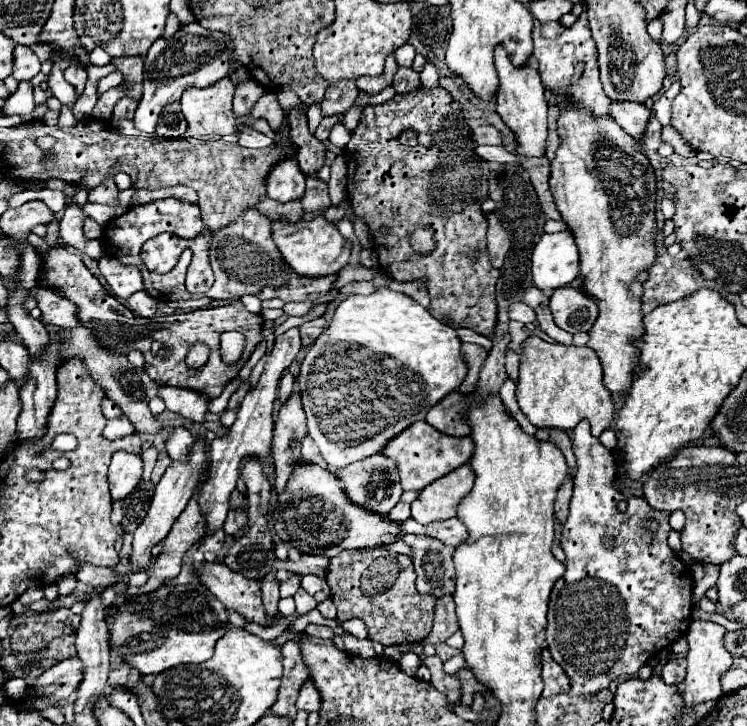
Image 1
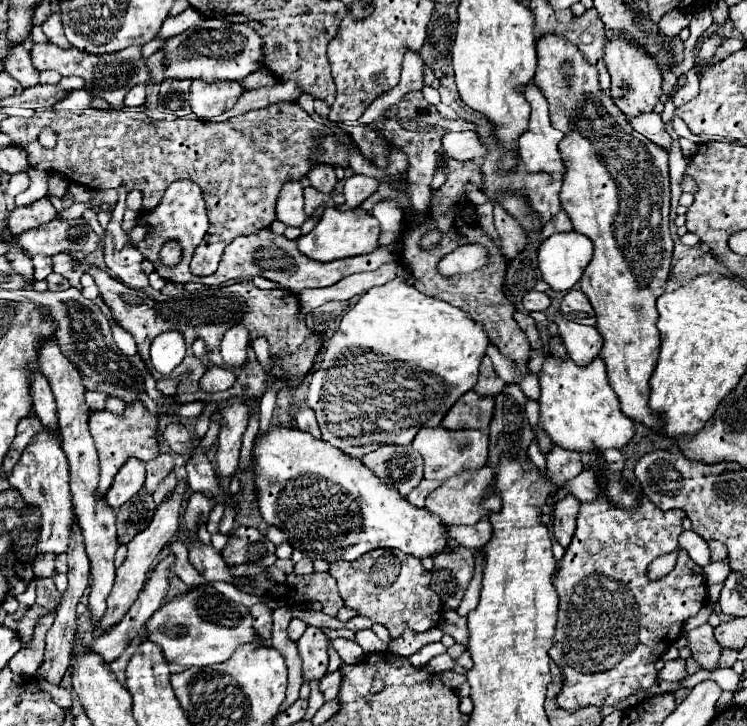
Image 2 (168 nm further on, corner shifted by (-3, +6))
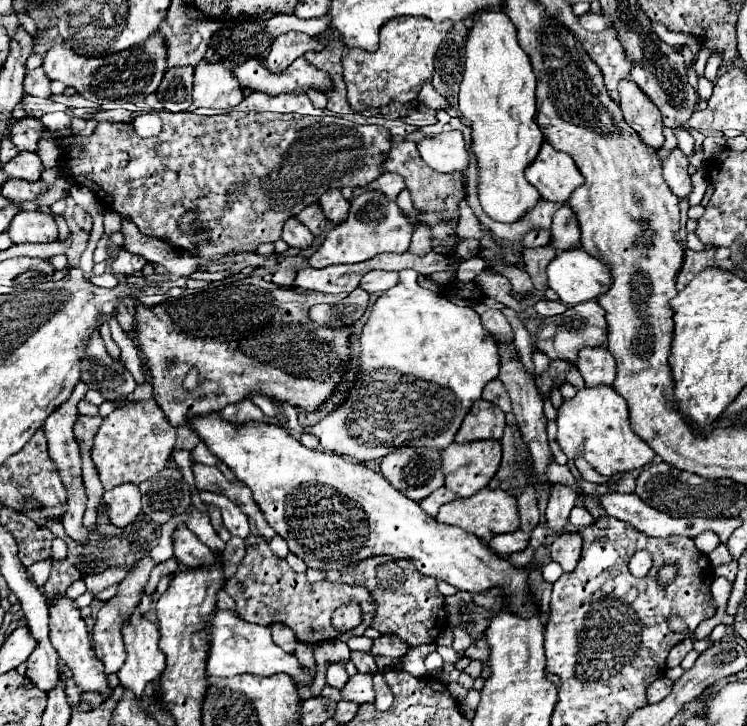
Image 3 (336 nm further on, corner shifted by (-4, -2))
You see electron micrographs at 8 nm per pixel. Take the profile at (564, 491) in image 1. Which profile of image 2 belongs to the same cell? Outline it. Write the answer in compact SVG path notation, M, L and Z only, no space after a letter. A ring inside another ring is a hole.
M565 496L555 504L553 510L553 536L555 540L567 548L573 540L573 532L575 532L575 518L579 512L579 500L575 496Z

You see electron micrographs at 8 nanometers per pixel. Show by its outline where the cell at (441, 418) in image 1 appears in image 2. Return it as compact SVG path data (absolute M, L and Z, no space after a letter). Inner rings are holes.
M467 392L457 400L457 404L443 418L443 428L449 430L465 430L465 428L489 428L493 418L495 400L491 396Z

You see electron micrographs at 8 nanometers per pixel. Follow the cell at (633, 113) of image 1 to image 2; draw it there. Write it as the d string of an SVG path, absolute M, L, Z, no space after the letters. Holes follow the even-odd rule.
M655 112L641 114L637 118L629 118L629 122L645 138L649 138L653 144L657 144L659 148L663 148L665 152L669 152L669 148L673 144L673 138L669 138L669 134L665 130L665 124L663 124L663 120L661 120L659 114L655 114Z

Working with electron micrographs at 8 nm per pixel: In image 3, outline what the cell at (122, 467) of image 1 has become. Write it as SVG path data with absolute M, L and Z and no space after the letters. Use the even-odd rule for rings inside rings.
M132 482L120 484L104 492L104 502L108 504L108 520L116 526L126 526L140 514L140 488Z

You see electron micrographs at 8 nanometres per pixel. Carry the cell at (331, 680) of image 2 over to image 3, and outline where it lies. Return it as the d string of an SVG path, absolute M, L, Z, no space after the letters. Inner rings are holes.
M356 674L348 678L348 682L340 688L342 698L348 702L364 704L374 702L374 690L372 690L372 676L370 674Z

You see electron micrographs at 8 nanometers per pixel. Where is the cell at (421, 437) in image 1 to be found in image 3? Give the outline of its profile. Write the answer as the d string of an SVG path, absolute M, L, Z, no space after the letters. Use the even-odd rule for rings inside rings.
M474 440L470 444L456 444L452 442L450 446L440 450L440 460L442 460L442 474L444 474L444 486L458 496L466 498L472 496L474 492L482 490L488 486L492 476L498 470L502 458L502 448L498 440Z

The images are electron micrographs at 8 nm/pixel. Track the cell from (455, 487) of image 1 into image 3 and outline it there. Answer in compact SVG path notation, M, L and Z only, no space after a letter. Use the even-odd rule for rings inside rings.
M482 488L480 492L476 492L470 498L456 498L450 504L442 504L436 520L442 524L458 526L458 528L462 528L470 534L476 534L480 538L486 538L486 540L498 532L514 532L520 524L516 500L508 492L504 492L502 488L494 488L494 490Z

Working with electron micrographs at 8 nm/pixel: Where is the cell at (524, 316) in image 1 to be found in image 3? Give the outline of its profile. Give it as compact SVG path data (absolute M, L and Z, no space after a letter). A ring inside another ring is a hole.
M538 300L534 304L534 310L536 314L544 316L544 318L550 318L550 316L556 316L556 314L562 314L566 310L566 306L562 302L550 302L550 300Z

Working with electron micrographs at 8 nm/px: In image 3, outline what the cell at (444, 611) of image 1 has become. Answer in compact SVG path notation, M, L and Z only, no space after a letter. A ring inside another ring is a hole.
M482 638L482 640L476 640L474 644L470 644L464 654L466 654L470 660L482 660L482 662L486 662L486 652L488 652L486 640Z

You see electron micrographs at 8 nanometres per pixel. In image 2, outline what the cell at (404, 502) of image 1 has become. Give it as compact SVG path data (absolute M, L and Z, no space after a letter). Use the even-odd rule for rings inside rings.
M421 480L421 484L407 496L407 500L411 504L415 504L417 508L423 508L425 506L425 498L429 496L429 492L437 490L439 486L441 486L441 482L437 482L437 480Z

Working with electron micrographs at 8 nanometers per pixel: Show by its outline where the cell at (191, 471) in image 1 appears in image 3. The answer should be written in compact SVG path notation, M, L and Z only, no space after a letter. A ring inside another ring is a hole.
M144 554L142 560L134 562L134 566L128 570L126 578L118 584L118 592L116 596L112 596L108 602L104 602L104 606L98 612L96 624L92 628L92 644L94 644L94 652L96 656L104 662L106 666L106 674L110 672L118 672L126 660L126 652L124 652L124 642L122 642L122 628L124 624L128 624L130 614L134 612L134 608L138 606L142 594L144 594L144 586L148 582L150 570L156 566L156 562L150 558L150 554Z

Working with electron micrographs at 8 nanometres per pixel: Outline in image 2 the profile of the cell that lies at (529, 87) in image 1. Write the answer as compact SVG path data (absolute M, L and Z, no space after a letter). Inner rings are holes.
M535 84L525 86L525 98L531 104L533 112L529 118L529 132L519 138L519 152L527 172L547 172L547 174L565 174L565 162L559 154L557 144L565 136L563 132L551 128L547 100L537 90Z

